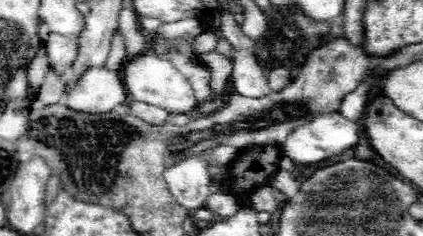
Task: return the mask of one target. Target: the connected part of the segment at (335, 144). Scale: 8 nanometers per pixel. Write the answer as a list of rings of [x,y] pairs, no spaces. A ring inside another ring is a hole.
[[[338,111],[324,112],[324,114],[316,116],[316,118],[312,118],[312,122],[296,128],[282,142],[286,162],[314,164],[337,154],[344,153],[345,150],[352,149],[358,144],[358,133],[359,130],[356,122],[344,118]]]

